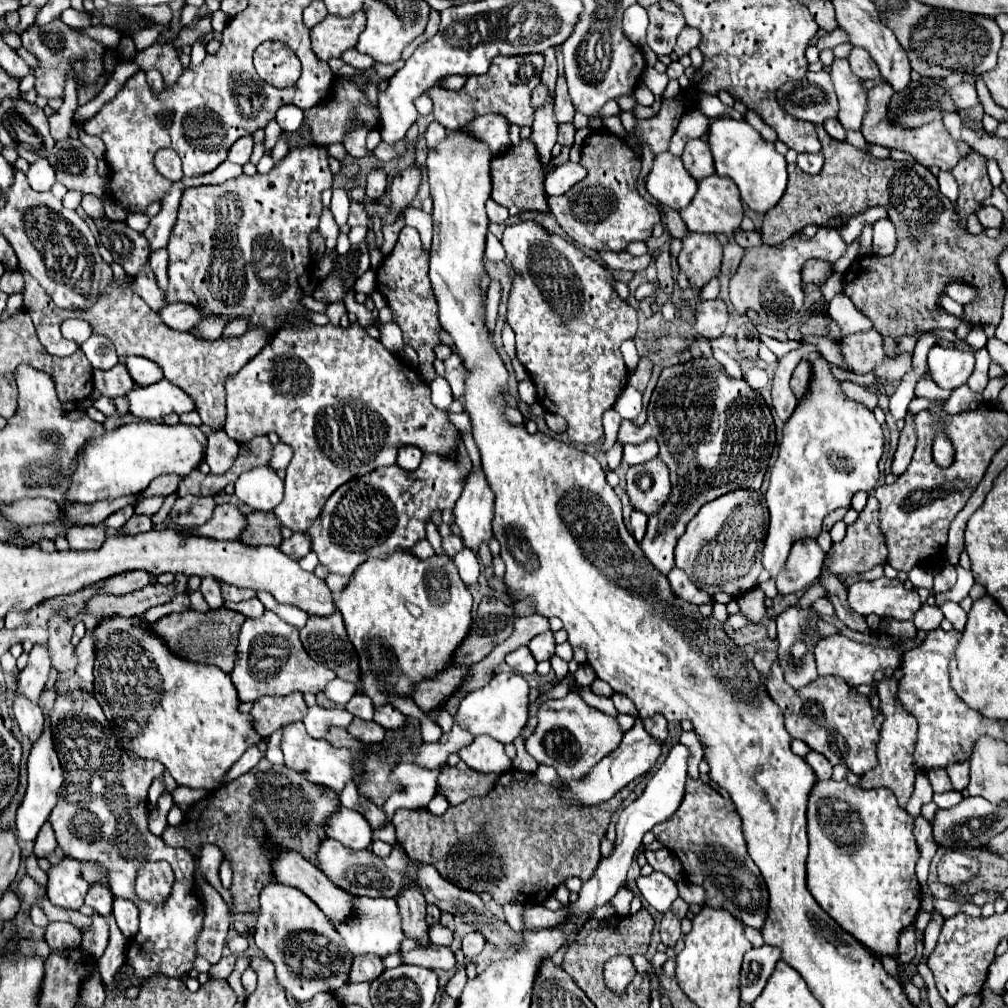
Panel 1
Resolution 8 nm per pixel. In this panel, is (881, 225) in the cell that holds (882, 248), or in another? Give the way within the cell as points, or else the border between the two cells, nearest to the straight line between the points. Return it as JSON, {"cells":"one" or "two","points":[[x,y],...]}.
{"cells":"one","points":[[885,239]]}

